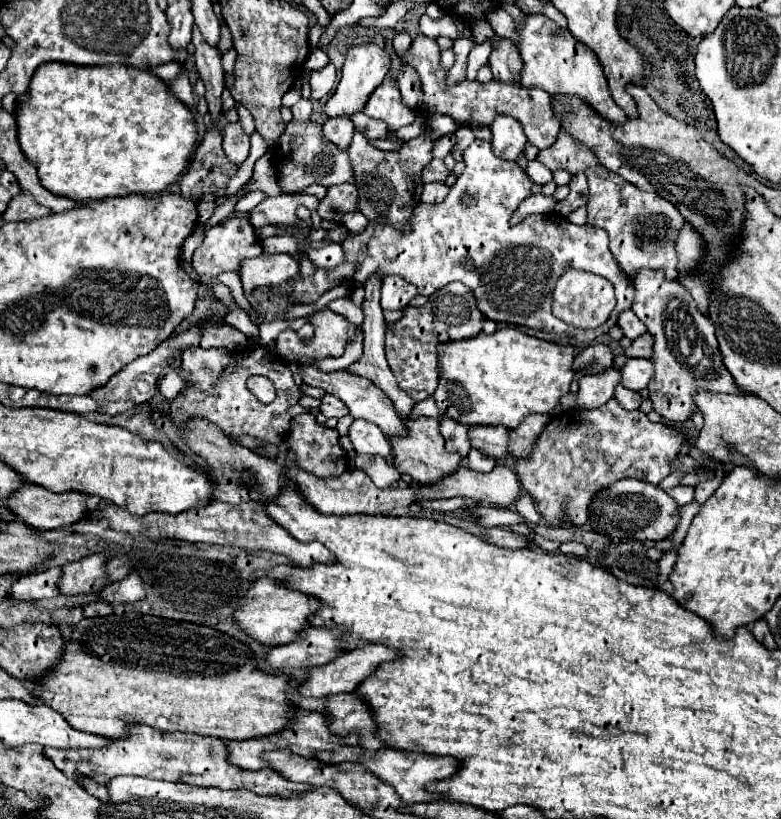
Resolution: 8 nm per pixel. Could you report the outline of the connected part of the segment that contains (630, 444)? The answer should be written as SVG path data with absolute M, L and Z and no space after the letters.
M614 399L600 409L592 411L564 411L552 417L528 459L516 463L516 475L522 487L534 497L540 515L548 525L560 527L562 521L570 521L574 527L582 527L588 521L588 505L594 499L594 491L608 487L618 479L640 479L658 485L666 475L670 475L670 461L678 455L684 437L666 423L652 423L644 413L628 413Z

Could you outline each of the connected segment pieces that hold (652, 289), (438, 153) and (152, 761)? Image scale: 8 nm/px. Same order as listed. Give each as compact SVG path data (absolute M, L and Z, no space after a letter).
M640 269L634 277L630 277L630 285L634 287L630 309L654 337L654 351L650 357L654 365L654 377L646 389L650 395L654 395L650 401L656 413L660 413L666 421L684 423L698 411L698 405L694 403L696 393L712 391L748 395L734 383L734 377L722 363L712 321L708 315L698 311L694 299L690 299L690 293L678 279L666 281L660 269Z
M448 133L448 135L442 135L434 141L434 149L432 149L432 155L436 159L444 159L446 155L450 155L456 147L456 135L454 133Z
M136 723L136 725L128 725L128 731L124 737L120 739L110 739L110 743L106 747L100 749L44 749L44 755L70 779L80 779L80 777L88 777L94 779L96 783L106 783L116 775L138 775L138 777L148 777L148 779L160 779L160 781L174 781L174 783L188 783L194 787L218 787L218 789L248 789L252 793L258 795L296 795L302 793L310 787L300 785L300 783L292 783L288 779L282 779L276 771L272 769L258 769L258 771L248 771L248 769L240 769L234 767L230 763L226 763L226 747L222 745L220 739L214 737L202 737L202 735L186 735L186 733L160 733L154 731L152 727L144 725L144 723Z

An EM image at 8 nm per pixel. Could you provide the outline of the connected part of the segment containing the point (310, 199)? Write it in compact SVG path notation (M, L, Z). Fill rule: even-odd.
M278 195L278 197L268 197L260 205L256 205L248 217L254 227L262 225L294 225L300 219L296 217L296 207L304 205L310 211L316 211L318 207L318 197L314 195Z

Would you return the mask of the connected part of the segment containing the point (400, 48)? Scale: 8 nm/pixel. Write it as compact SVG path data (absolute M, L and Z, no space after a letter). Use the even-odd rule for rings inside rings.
M396 33L392 39L392 47L398 55L404 55L406 49L410 47L410 43L412 43L412 37L408 33Z

